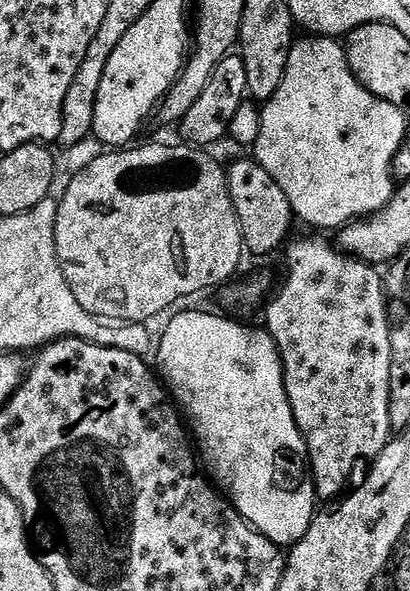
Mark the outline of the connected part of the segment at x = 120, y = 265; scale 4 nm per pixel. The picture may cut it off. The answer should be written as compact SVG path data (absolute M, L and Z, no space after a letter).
M176 143L177 145L145 145L142 149L138 147L129 147L124 151L105 151L102 157L97 157L82 173L77 173L73 177L73 182L65 189L65 194L59 197L57 201L57 218L55 219L55 247L57 248L57 258L61 264L63 275L67 279L67 283L71 287L71 291L75 291L75 299L79 299L79 307L83 307L83 311L87 311L91 315L104 319L109 323L149 323L152 317L160 315L164 309L172 310L176 301L181 301L184 297L189 297L192 293L201 293L204 289L213 289L216 285L221 285L224 281L229 281L237 273L237 268L241 265L241 253L243 254L243 246L241 243L241 232L239 231L239 219L235 215L235 207L231 203L231 195L229 194L229 178L223 165L220 165L213 157L208 157L206 150L201 147L194 147L188 143Z

